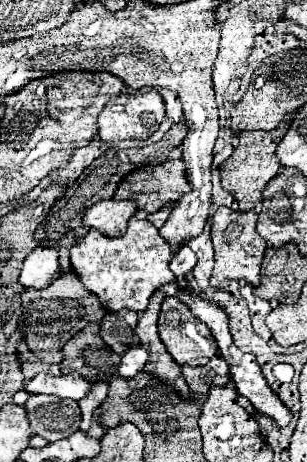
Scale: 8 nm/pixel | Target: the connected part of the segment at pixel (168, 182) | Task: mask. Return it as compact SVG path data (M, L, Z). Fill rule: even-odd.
M168 159L162 165L142 167L126 175L114 199L132 199L146 213L156 213L176 203L190 191L186 183L186 165L182 159Z

